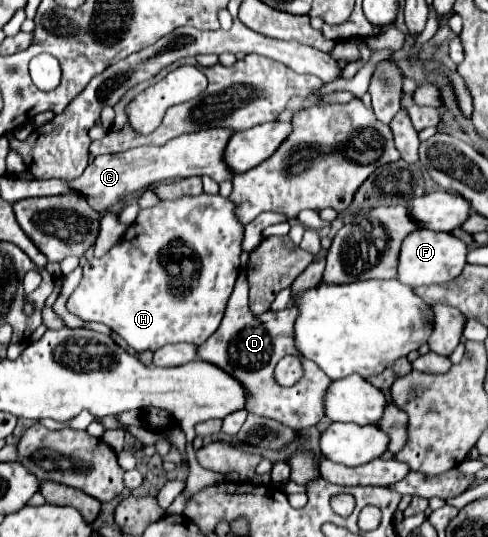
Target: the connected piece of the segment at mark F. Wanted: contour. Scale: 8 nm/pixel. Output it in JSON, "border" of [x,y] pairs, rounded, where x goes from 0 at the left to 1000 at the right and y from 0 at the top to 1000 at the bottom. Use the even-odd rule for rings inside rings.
{"border":[[[855,423],[822,453],[814,520],[834,534],[916,527],[916,523],[928,523],[932,512],[949,505],[949,497],[957,490],[953,479],[957,479],[957,456],[945,445],[924,441],[920,434],[883,430],[875,423]]]}

